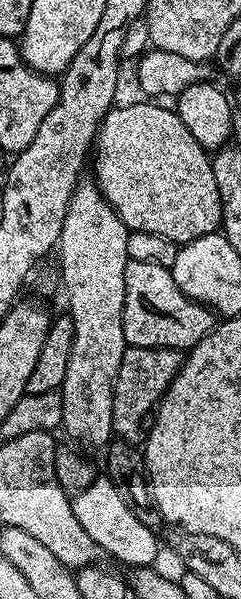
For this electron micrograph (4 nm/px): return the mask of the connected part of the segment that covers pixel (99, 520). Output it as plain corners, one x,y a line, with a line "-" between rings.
99,476
95,481
72,495
75,520
83,524
87,536
95,540
98,551
110,554
117,562
122,562
125,568
134,566
153,566
157,558
157,538
153,530
144,522
138,511
127,508
123,496
119,496
119,488
111,484
108,476

